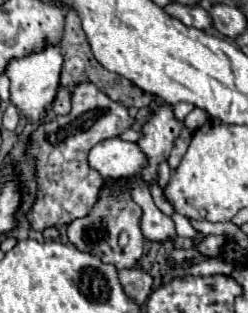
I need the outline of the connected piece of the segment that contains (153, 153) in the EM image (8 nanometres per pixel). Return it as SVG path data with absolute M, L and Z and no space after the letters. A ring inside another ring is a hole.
M170 105L160 107L142 127L144 137L138 141L138 145L148 157L148 167L140 173L140 177L146 185L150 185L150 181L158 177L158 163L168 159L174 147L174 139L178 137L182 127L184 125L174 119Z

